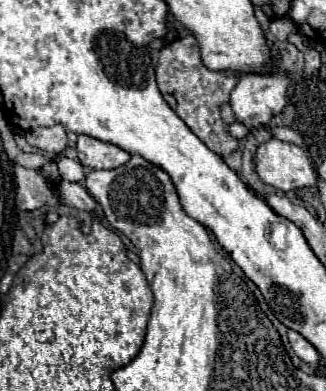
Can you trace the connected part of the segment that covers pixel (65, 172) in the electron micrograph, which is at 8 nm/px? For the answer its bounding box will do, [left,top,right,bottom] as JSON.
[58,158,84,182]

